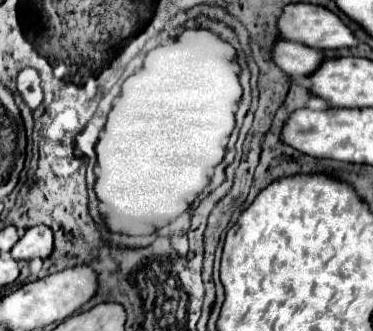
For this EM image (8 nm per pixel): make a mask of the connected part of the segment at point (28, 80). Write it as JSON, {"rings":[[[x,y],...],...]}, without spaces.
{"rings":[[[25,68],[17,74],[17,94],[31,110],[35,110],[41,104],[43,90],[39,86],[39,74],[33,68]]]}

